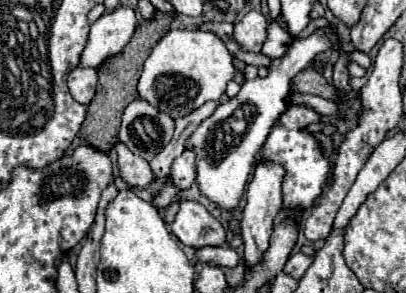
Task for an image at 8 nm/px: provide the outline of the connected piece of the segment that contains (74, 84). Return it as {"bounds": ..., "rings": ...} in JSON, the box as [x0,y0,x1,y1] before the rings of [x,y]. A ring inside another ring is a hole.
{"bounds":[68,68,98,106],"rings":[[[74,68],[70,74],[68,74],[68,88],[70,88],[70,94],[76,102],[88,106],[92,96],[94,96],[94,90],[96,90],[96,80],[98,80],[98,74],[94,68]]]}

